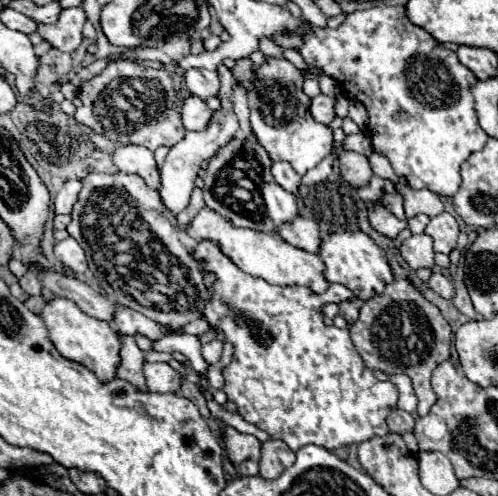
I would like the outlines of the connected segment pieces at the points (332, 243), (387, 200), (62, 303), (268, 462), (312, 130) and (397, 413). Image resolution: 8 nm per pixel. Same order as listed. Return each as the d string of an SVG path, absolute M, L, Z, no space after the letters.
M360 231L332 233L328 239L322 241L320 257L326 265L326 279L330 283L346 285L356 293L356 297L364 301L378 297L384 291L384 287L394 281L392 269L384 257L384 251L366 233L360 233Z
M384 193L384 197L382 197L382 203L398 217L398 219L406 219L406 215L404 215L404 207L402 207L402 197L398 195L398 193L394 193L394 195L390 195L390 193Z
M60 297L46 303L46 307L42 311L42 319L48 327L50 341L66 359L72 359L72 361L88 367L104 381L116 377L116 367L120 361L120 355L118 355L120 339L118 339L118 331L110 323L104 323L100 319L86 315L70 299L60 299Z
M266 441L262 443L262 459L260 459L260 477L262 479L276 479L280 473L284 473L292 463L296 461L296 455L290 451L290 447L284 441Z
M266 59L266 63L256 69L256 81L248 89L248 105L252 111L250 123L258 143L268 151L270 159L288 161L298 175L314 169L334 147L332 129L316 123L312 115L308 115L310 97L304 95L302 83L300 71L290 61Z
M392 409L388 419L388 429L394 431L394 433L408 433L408 431L414 431L414 417L402 409Z

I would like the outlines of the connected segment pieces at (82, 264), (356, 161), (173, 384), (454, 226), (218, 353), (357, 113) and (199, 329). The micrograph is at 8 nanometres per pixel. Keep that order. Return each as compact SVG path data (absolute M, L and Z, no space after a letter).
M66 237L64 241L56 243L54 245L54 255L56 255L58 261L62 261L64 267L72 269L74 273L84 273L88 269L86 255L84 255L82 247L72 237Z
M338 149L338 161L340 161L340 171L342 177L356 189L366 187L370 177L372 177L372 169L368 165L368 159L360 153L352 153L352 151L342 151Z
M144 363L146 387L156 393L174 393L180 389L182 379L168 363Z
M440 213L436 217L430 217L426 233L434 239L434 251L448 255L456 247L458 223L450 213Z
M212 339L208 345L204 345L204 347L202 347L202 357L206 359L206 363L214 365L214 363L222 357L222 341Z
M350 101L348 117L350 117L358 127L366 127L366 125L368 125L368 113L366 113L364 107L360 107L360 103L356 103L356 101Z
M194 319L182 327L182 331L190 333L190 335L204 335L208 329L210 327L208 327L208 323L204 323L204 319Z

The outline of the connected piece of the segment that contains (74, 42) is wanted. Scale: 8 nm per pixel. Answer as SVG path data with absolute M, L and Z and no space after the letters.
M70 7L60 11L56 23L38 25L38 33L52 47L60 51L74 51L82 41L84 23L86 23L86 15L82 7Z

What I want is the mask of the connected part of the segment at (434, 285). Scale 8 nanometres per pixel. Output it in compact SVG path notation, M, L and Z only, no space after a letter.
M432 273L432 277L428 279L428 287L432 289L432 291L436 291L440 297L444 297L444 299L452 299L454 297L454 285L452 285L452 281L448 279L448 277L444 277L442 273Z

